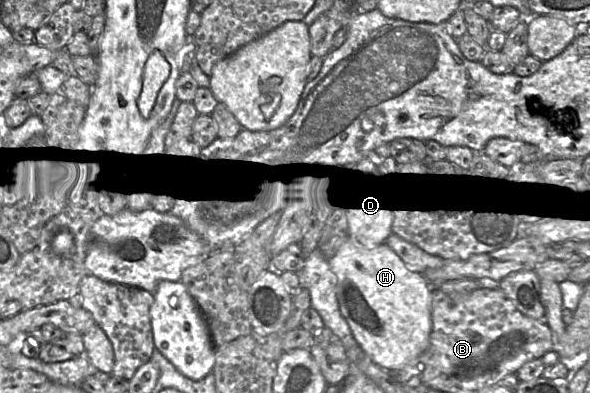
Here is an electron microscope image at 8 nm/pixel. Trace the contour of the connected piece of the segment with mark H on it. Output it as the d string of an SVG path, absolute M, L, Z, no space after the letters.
M348 238L328 262L336 276L340 312L354 339L374 363L386 370L401 369L426 351L432 329L433 288L422 274L411 271L386 243L373 249L364 249L354 245Z

